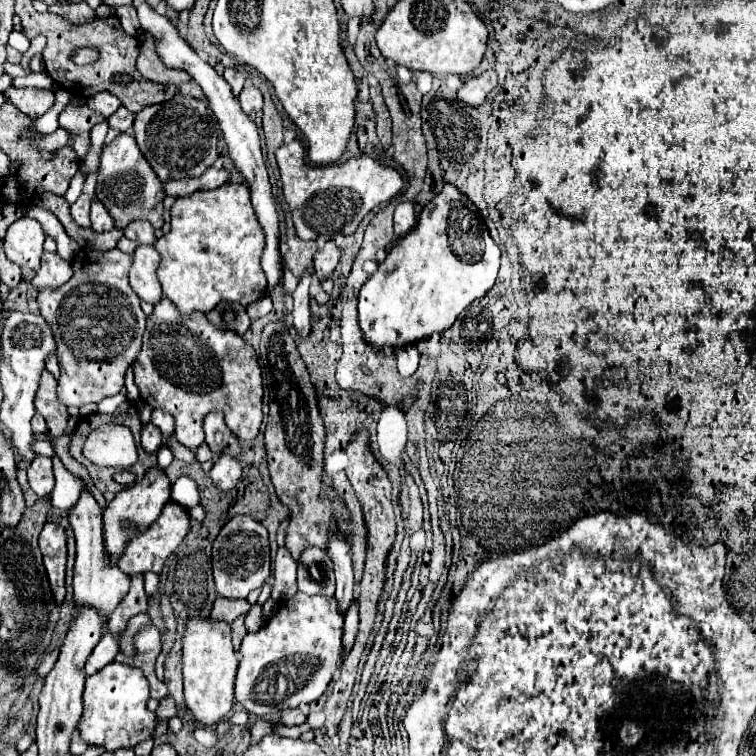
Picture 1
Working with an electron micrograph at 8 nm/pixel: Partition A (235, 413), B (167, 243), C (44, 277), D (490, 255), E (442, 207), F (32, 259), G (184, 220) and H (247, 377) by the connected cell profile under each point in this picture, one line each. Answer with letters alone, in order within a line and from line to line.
A H
B G
C
D E
F

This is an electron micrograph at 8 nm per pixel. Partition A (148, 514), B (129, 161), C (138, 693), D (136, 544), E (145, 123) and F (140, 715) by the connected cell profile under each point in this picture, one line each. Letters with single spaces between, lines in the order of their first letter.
A
B
C F
D
E

